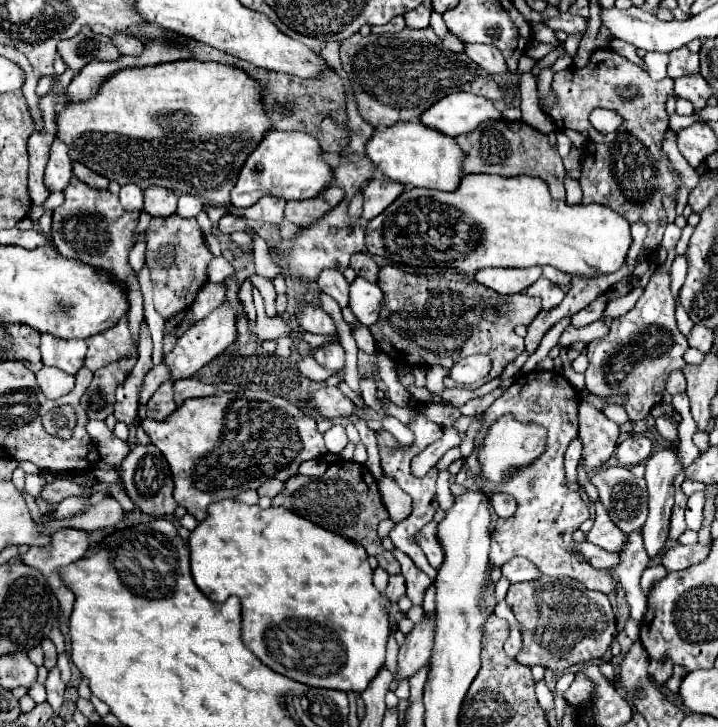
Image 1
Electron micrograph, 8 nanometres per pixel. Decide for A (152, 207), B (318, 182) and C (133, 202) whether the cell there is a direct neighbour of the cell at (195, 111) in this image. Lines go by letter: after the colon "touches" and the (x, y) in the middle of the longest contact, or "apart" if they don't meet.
A: touches (162, 187)
B: touches (245, 161)
C: touches (135, 184)

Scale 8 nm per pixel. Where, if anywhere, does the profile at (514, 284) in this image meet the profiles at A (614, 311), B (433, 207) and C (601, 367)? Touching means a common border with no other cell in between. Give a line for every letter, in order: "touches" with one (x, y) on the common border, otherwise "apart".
A: apart
B: touches (509, 267)
C: apart

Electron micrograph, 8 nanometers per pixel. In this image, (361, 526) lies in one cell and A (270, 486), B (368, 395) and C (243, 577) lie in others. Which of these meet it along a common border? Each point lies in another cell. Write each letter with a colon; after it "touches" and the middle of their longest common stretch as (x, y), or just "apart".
A: touches (281, 491)
B: apart
C: touches (323, 527)

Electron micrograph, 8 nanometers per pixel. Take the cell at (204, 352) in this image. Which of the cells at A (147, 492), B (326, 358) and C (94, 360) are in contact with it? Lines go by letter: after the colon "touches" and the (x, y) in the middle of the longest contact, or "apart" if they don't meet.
A: apart
B: apart
C: apart

